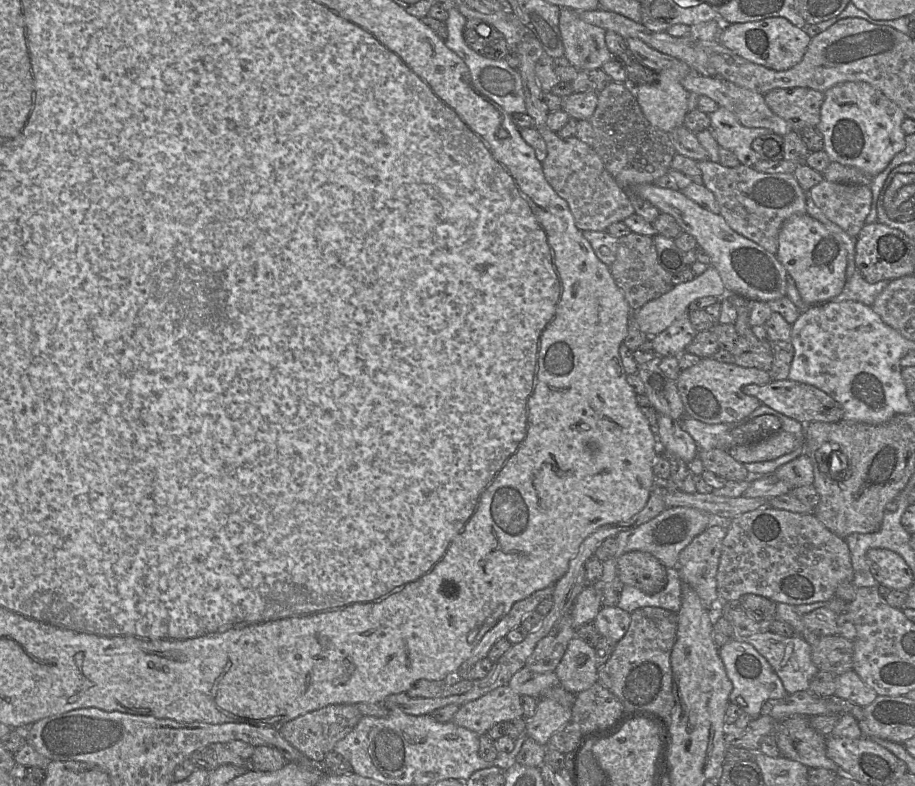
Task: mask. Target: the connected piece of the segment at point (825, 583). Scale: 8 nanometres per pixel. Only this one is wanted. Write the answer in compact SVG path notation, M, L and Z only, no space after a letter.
M760 507L728 521L716 581L722 602L739 601L743 595L754 594L775 603L798 606L829 601L839 584L853 581L853 568L846 540L827 529L814 512L802 514Z

